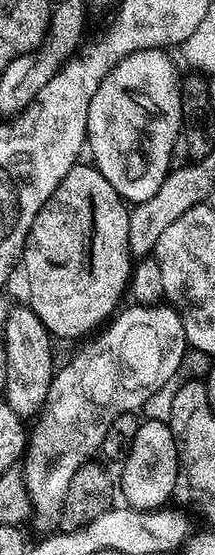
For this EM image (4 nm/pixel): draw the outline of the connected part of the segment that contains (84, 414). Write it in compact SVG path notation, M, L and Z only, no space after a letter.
M126 307L107 324L108 329L96 343L55 372L44 407L33 427L31 424L22 474L28 491L30 524L41 531L41 536L47 537L59 528L66 489L70 489L74 473L101 450L103 439L123 415L139 412L154 392L177 378L176 370L184 354L189 354L186 329L175 307Z

